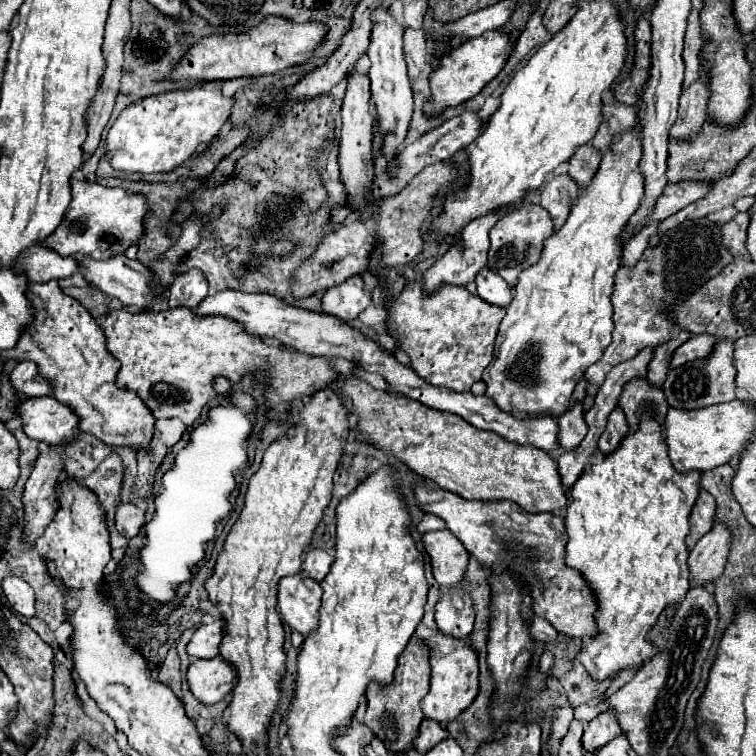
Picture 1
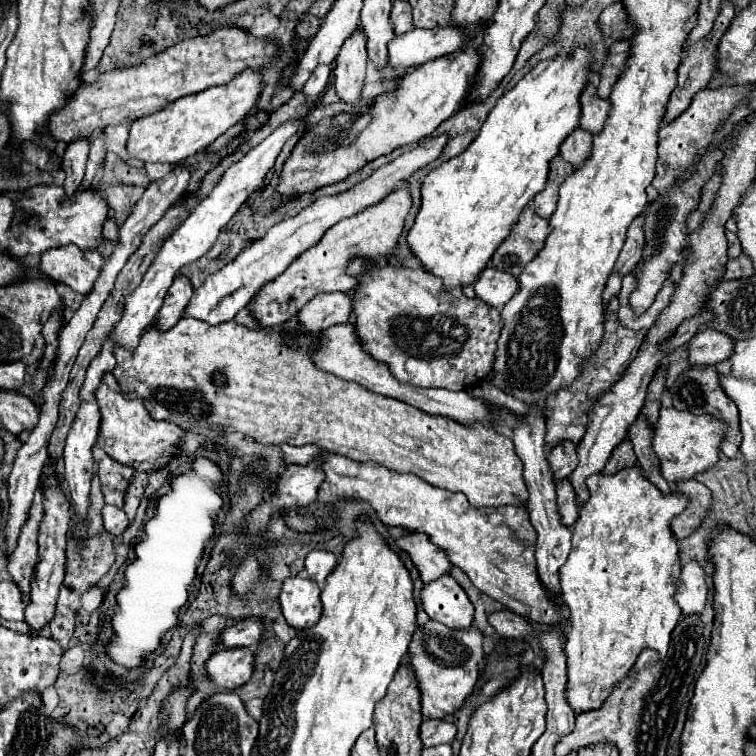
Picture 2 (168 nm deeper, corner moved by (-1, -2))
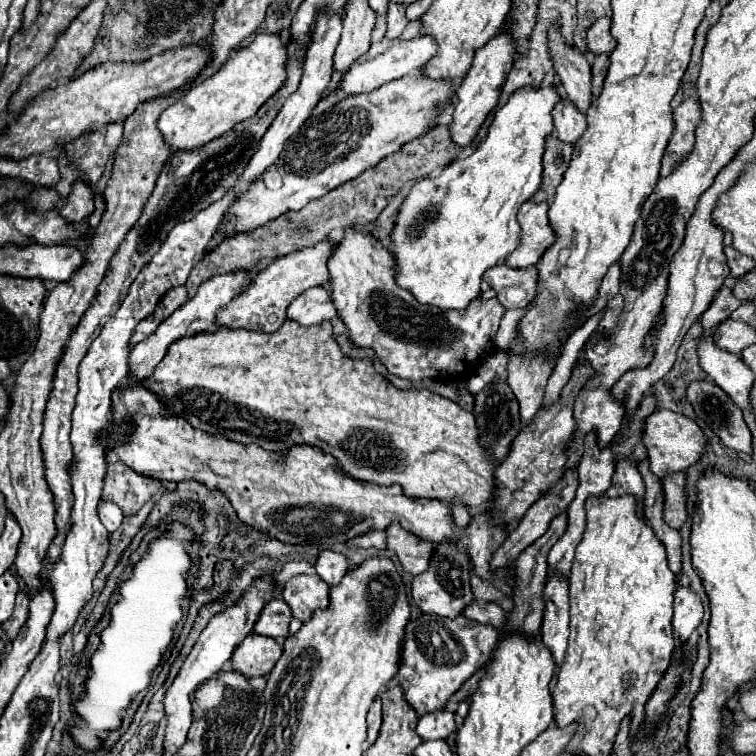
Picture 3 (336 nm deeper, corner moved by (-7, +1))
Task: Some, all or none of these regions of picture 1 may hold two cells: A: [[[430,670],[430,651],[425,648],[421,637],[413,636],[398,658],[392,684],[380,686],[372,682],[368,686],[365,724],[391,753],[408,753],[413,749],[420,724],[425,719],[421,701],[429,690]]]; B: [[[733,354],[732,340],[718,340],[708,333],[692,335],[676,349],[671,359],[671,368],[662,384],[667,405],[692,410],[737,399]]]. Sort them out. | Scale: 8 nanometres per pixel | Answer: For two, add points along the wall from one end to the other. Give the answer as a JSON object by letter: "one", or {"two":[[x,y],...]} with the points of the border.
{"A":"one","B":{"two":[[719,340],[708,356],[671,368]]}}

